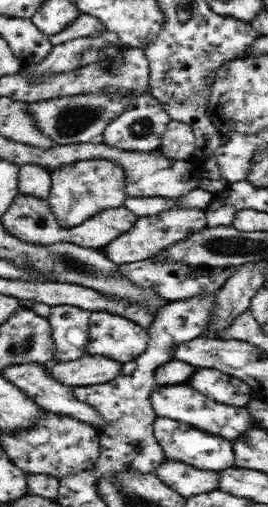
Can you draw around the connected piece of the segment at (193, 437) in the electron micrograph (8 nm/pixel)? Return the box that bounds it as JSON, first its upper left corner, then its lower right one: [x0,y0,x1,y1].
[154,417,235,471]

